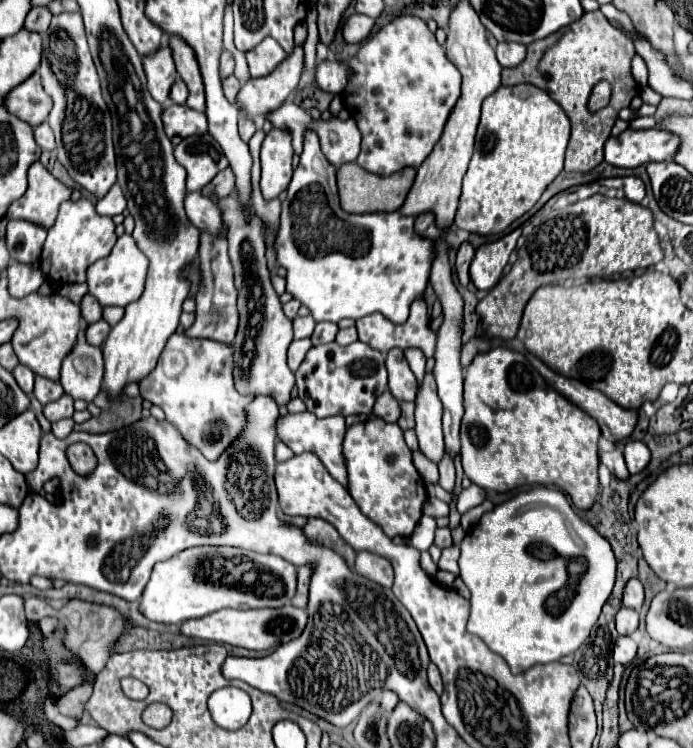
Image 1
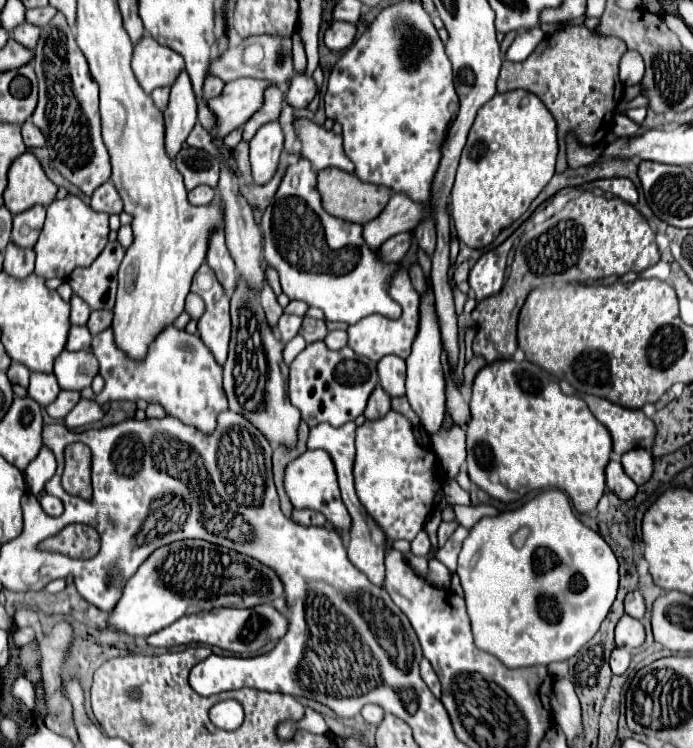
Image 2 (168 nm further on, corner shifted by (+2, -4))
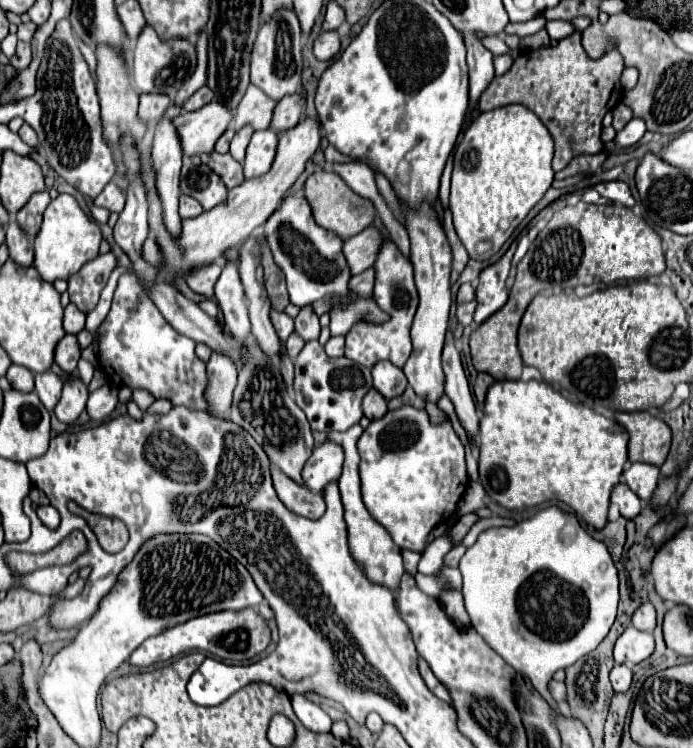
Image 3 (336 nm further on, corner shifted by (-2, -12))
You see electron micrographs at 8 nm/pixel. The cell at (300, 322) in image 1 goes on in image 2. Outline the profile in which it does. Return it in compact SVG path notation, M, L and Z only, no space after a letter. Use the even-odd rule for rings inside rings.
M283 312L281 318L279 318L279 334L281 334L281 340L283 342L289 342L293 336L297 336L297 332L301 328L301 322L303 322L303 318Z

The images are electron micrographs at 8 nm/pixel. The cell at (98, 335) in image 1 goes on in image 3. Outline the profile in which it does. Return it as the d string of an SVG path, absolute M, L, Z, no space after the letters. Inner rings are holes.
M65 334L55 348L55 364L59 364L65 372L77 372L77 362L81 358L81 346L77 336Z

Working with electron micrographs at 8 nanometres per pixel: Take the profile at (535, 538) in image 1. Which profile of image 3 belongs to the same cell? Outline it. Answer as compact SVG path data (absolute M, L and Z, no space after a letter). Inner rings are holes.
M547 506L535 516L511 526L489 528L467 548L459 570L463 574L463 598L471 626L517 672L535 684L535 690L551 702L547 684L559 668L569 668L593 652L611 630L619 604L619 576L607 546L583 530L579 520L559 506Z

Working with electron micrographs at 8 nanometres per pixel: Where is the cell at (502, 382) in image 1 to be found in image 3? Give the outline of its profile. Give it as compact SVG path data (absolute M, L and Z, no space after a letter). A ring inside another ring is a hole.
M497 380L489 390L487 390L487 398L485 398L485 408L483 408L483 418L479 422L479 482L483 484L485 492L499 502L501 506L509 508L509 510L523 510L523 508L533 508L537 504L543 504L547 500L557 498L559 502L565 502L567 506L571 506L585 522L593 524L597 530L601 530L607 522L607 508L609 508L609 496L613 486L619 482L619 476L623 472L623 466L627 462L627 432L613 420L593 412L589 406L585 404L575 404L567 398L563 398L557 390L553 390L549 384L545 382L537 382L537 380Z

